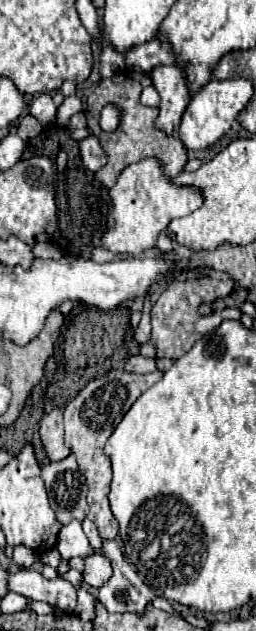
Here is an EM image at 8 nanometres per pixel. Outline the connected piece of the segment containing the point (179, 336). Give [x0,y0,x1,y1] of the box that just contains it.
[151,272,233,360]

